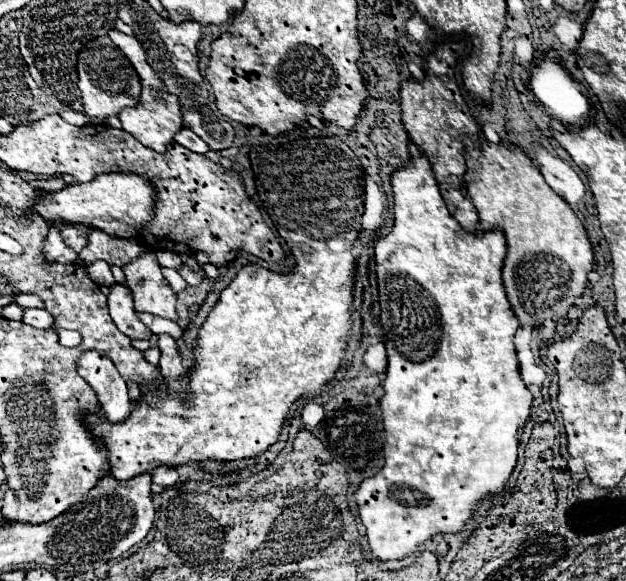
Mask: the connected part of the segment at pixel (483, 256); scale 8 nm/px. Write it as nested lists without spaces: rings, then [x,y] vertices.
[[[423,156],[407,162],[407,166],[399,168],[393,174],[391,184],[393,184],[393,200],[395,200],[393,202],[395,224],[387,236],[379,238],[375,242],[375,264],[377,264],[375,272],[377,272],[379,304],[381,304],[379,320],[381,320],[381,326],[385,332],[383,344],[387,350],[387,372],[385,372],[385,380],[383,380],[385,394],[379,400],[379,408],[383,412],[383,430],[385,430],[385,442],[381,448],[385,464],[375,476],[365,478],[353,494],[357,508],[359,508],[359,518],[367,530],[371,554],[381,562],[401,560],[401,558],[413,554],[423,542],[427,542],[435,534],[459,534],[467,526],[467,522],[471,520],[473,508],[481,506],[479,500],[483,500],[489,494],[499,494],[505,488],[505,484],[517,464],[517,446],[519,446],[519,438],[523,434],[525,422],[529,418],[529,408],[531,408],[531,400],[533,400],[531,392],[521,382],[519,364],[517,364],[515,346],[513,346],[513,336],[519,328],[519,322],[513,316],[511,306],[507,304],[507,296],[505,296],[503,282],[501,282],[501,266],[503,266],[503,258],[507,252],[503,232],[491,230],[491,232],[481,232],[481,236],[477,236],[473,232],[463,232],[459,228],[459,224],[449,216],[447,206],[439,194],[437,182],[433,178],[433,172],[429,168],[429,162]]]

